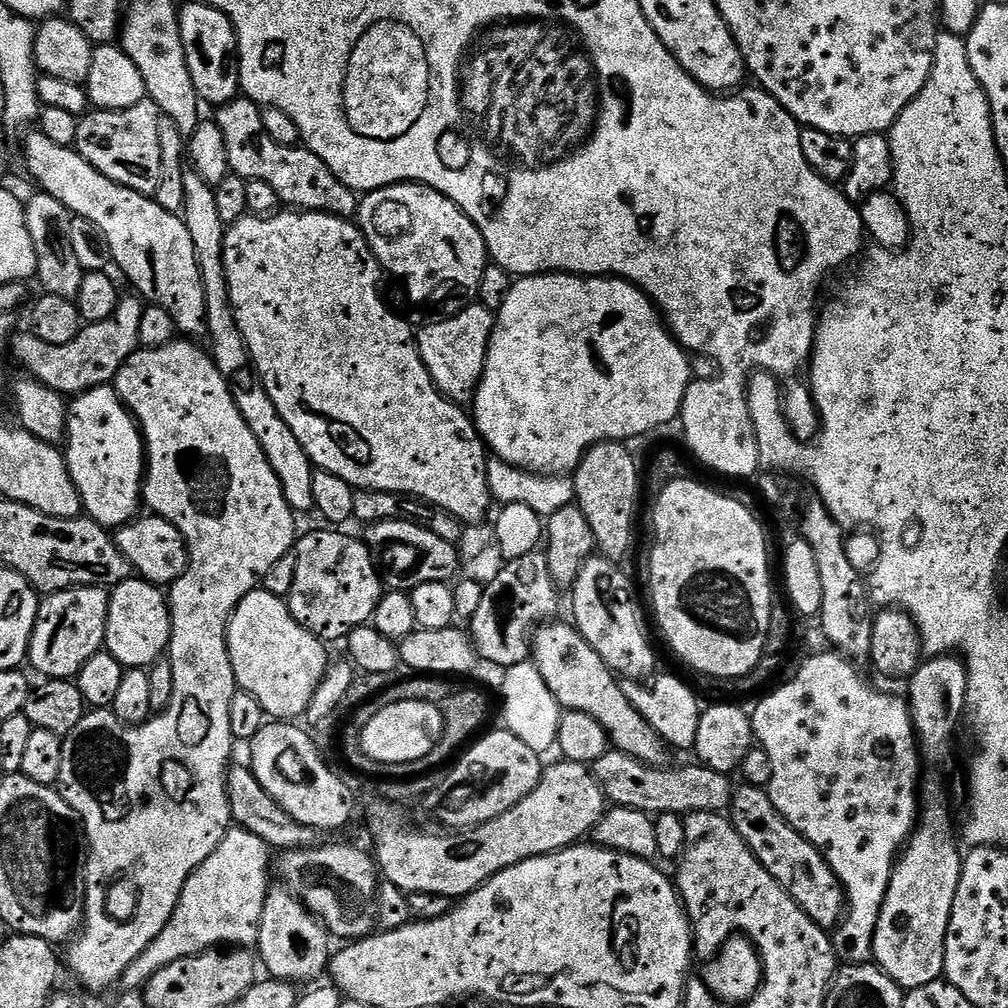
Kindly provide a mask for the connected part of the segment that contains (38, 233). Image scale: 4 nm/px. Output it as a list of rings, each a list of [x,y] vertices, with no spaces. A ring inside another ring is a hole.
[[[37,191],[35,195],[24,204],[26,230],[30,230],[30,242],[34,242],[34,254],[38,258],[35,279],[40,280],[41,286],[44,287],[43,291],[47,295],[75,300],[78,290],[82,290],[85,271],[70,246],[72,211],[62,206],[62,202],[58,202],[58,198],[50,194]]]

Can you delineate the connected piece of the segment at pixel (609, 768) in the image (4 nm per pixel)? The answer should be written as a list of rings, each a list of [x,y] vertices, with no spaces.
[[[609,750],[590,766],[592,777],[604,792],[605,801],[617,808],[633,808],[649,814],[661,812],[718,812],[727,813],[732,806],[734,784],[722,772],[715,772],[699,762],[691,762],[685,768],[668,768],[643,764],[630,754]]]

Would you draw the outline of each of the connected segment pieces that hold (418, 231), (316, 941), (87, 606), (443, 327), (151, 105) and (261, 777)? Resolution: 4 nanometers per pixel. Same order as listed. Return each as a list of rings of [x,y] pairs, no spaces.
[[[405,182],[403,184],[391,184],[385,188],[379,188],[373,192],[367,193],[359,201],[358,204],[358,227],[364,233],[368,247],[371,248],[372,253],[376,255],[376,261],[380,264],[381,269],[385,273],[388,272],[392,276],[397,276],[398,279],[404,280],[404,284],[408,287],[408,296],[412,300],[428,300],[435,292],[440,292],[443,288],[453,288],[456,292],[472,292],[472,294],[479,293],[480,283],[482,282],[482,274],[484,268],[490,262],[488,254],[488,247],[482,238],[482,234],[478,230],[478,226],[473,220],[465,214],[450,198],[446,198],[438,190],[434,190],[425,184],[417,184],[415,182]]]
[[[283,886],[269,887],[262,906],[262,916],[255,947],[258,949],[258,960],[269,977],[284,980],[287,984],[301,986],[307,980],[316,980],[325,975],[330,964],[328,952],[330,933],[308,912],[308,907],[294,893]]]
[[[65,588],[62,592],[45,595],[39,601],[37,620],[32,636],[28,640],[27,663],[32,663],[33,673],[41,672],[41,677],[50,680],[72,680],[82,670],[88,659],[104,648],[106,618],[108,617],[109,593],[103,588]]]
[[[473,302],[469,308],[461,310],[449,320],[440,320],[437,324],[428,324],[418,332],[420,357],[430,374],[432,383],[440,395],[453,404],[471,405],[476,398],[476,387],[486,366],[488,343],[496,325],[496,318],[489,308],[479,302]]]
[[[145,98],[126,110],[92,110],[80,120],[75,149],[94,170],[116,184],[135,192],[155,194],[162,178],[162,145],[158,143],[158,122],[162,113],[153,100]]]
[[[265,722],[254,734],[250,767],[256,781],[299,824],[324,832],[344,828],[352,816],[352,792],[328,769],[315,742],[296,726],[292,722]]]

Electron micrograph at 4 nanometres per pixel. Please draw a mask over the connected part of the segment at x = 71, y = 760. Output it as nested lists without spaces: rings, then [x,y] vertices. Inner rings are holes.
[[[177,338],[172,340],[166,346],[158,346],[157,348],[140,348],[133,352],[132,357],[121,366],[120,373],[116,375],[114,381],[116,392],[121,400],[124,401],[128,411],[131,412],[133,417],[138,421],[138,427],[146,445],[146,479],[142,485],[143,503],[147,505],[147,507],[149,504],[149,506],[152,507],[149,509],[151,509],[155,515],[160,516],[164,520],[169,520],[170,523],[172,523],[173,526],[184,535],[184,541],[188,543],[188,569],[170,586],[172,633],[170,634],[170,642],[168,643],[166,656],[167,659],[171,660],[172,665],[174,666],[174,694],[170,694],[170,702],[168,705],[166,705],[161,712],[157,712],[151,718],[145,720],[143,724],[133,724],[131,726],[126,726],[124,721],[119,720],[116,713],[108,708],[88,710],[85,711],[82,722],[78,722],[78,726],[74,726],[74,730],[70,730],[70,734],[63,737],[62,740],[62,770],[60,771],[60,778],[58,781],[58,791],[60,795],[64,797],[65,802],[76,811],[76,817],[79,818],[82,825],[87,852],[86,863],[84,866],[84,918],[82,921],[82,931],[67,945],[67,947],[69,946],[68,968],[78,979],[81,980],[82,983],[88,985],[90,990],[89,993],[92,994],[104,994],[106,993],[104,991],[106,991],[111,984],[121,983],[124,971],[126,971],[130,964],[134,962],[134,960],[138,958],[138,956],[142,954],[152,942],[154,942],[155,938],[158,937],[158,934],[161,934],[163,928],[168,922],[170,922],[171,915],[174,914],[175,907],[178,906],[179,896],[182,894],[183,887],[186,886],[187,880],[204,862],[206,862],[209,856],[218,850],[219,844],[224,838],[226,838],[229,829],[233,827],[234,821],[232,818],[232,811],[230,810],[230,798],[228,797],[228,769],[230,767],[230,761],[233,759],[231,756],[232,747],[234,747],[234,741],[230,734],[230,698],[234,698],[234,694],[238,690],[238,685],[236,683],[236,675],[234,674],[234,666],[230,662],[230,654],[228,653],[228,624],[232,621],[234,610],[242,602],[242,598],[246,598],[246,594],[257,591],[257,589],[263,585],[266,573],[270,570],[270,566],[274,566],[274,562],[278,562],[278,558],[289,555],[289,553],[293,551],[294,545],[298,539],[298,531],[296,532],[296,520],[298,520],[298,516],[297,513],[293,512],[292,507],[286,502],[286,494],[282,494],[282,486],[278,482],[278,474],[274,474],[274,470],[270,466],[270,462],[266,458],[262,446],[258,446],[258,438],[254,438],[253,432],[250,431],[250,426],[246,426],[246,418],[242,418],[242,414],[238,414],[238,406],[234,402],[232,391],[228,389],[226,378],[222,378],[222,374],[218,370],[218,366],[212,360],[211,355],[209,355],[205,349],[203,352],[203,350],[196,344],[199,343],[193,342],[188,338]]]

